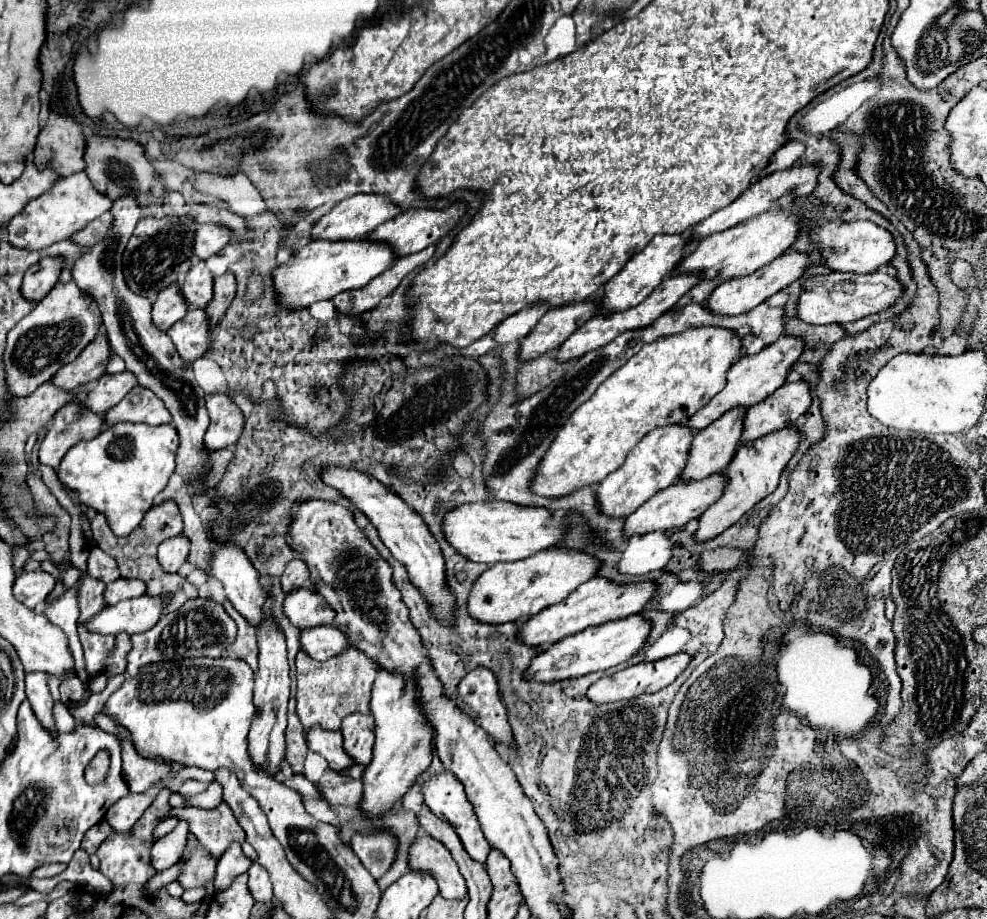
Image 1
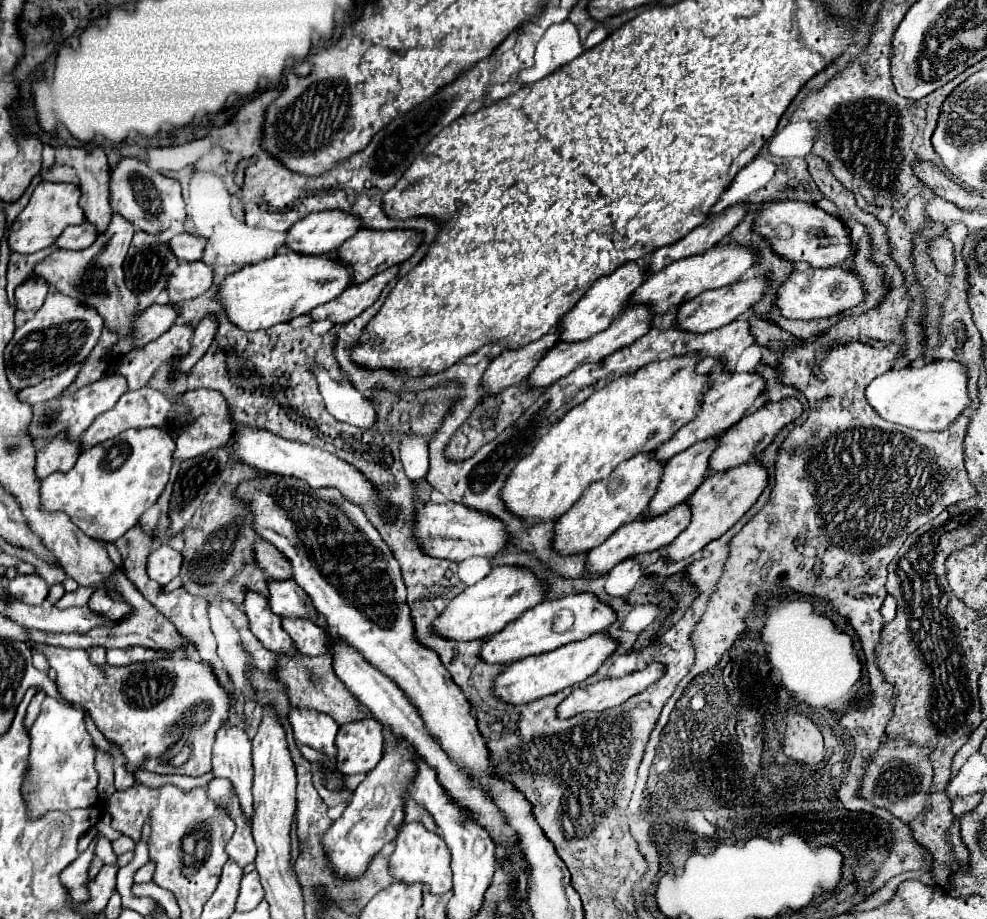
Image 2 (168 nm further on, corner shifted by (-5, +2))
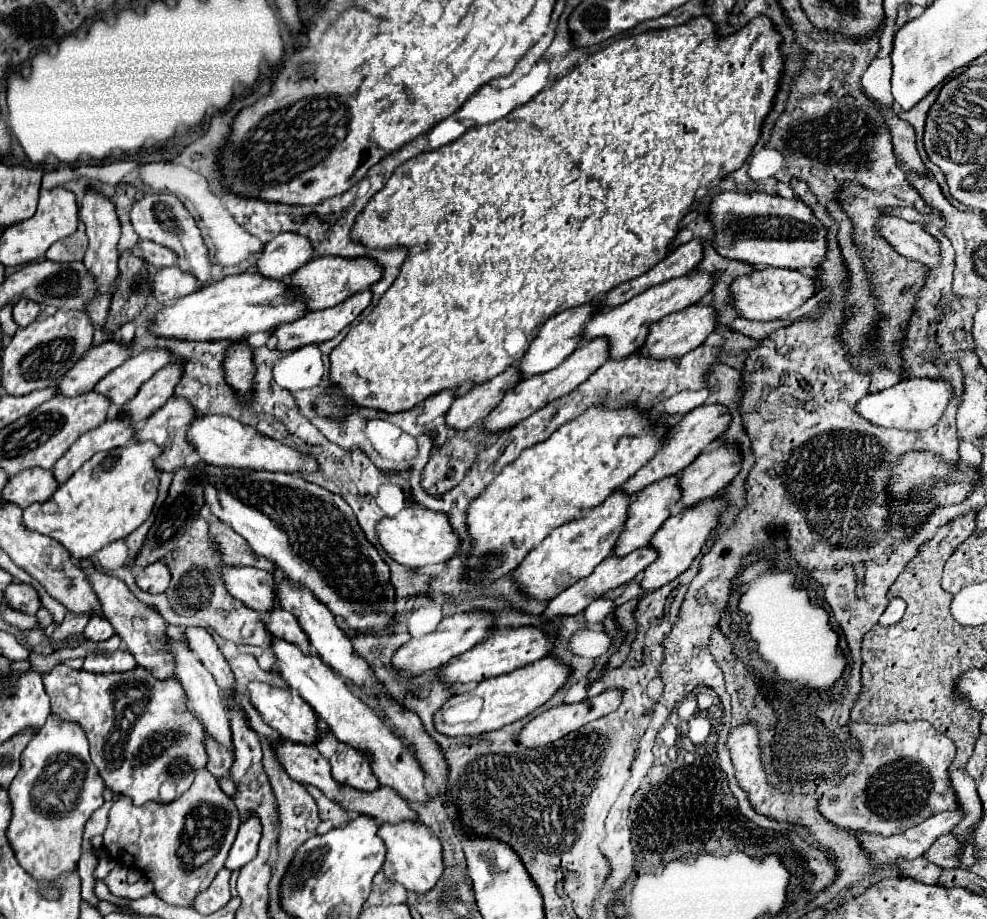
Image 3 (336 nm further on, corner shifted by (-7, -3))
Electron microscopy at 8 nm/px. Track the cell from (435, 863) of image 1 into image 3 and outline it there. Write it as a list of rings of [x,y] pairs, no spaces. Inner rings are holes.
[[[402,821],[396,825],[382,823],[378,829],[378,835],[386,843],[386,861],[382,871],[386,877],[398,885],[402,885],[408,891],[414,893],[426,893],[434,889],[434,883],[442,879],[444,875],[444,855],[442,855],[442,843],[438,837],[422,823]]]

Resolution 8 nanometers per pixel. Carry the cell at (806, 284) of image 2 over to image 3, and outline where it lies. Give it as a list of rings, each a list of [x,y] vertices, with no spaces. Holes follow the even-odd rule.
[[[768,267],[736,279],[732,283],[732,293],[736,297],[736,309],[740,317],[746,317],[752,321],[774,321],[800,309],[800,305],[812,299],[816,295],[816,281],[812,277],[802,275],[800,271]]]

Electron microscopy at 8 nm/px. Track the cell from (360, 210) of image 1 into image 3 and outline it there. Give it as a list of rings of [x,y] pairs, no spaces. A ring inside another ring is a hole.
[[[288,231],[266,243],[256,267],[270,279],[286,279],[312,259],[314,247],[310,247],[310,239],[306,239],[306,235],[294,235]]]

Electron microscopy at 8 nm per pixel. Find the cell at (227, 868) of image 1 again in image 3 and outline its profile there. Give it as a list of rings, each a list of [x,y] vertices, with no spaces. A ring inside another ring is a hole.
[[[248,815],[248,819],[240,823],[236,841],[226,859],[226,869],[236,871],[242,869],[246,863],[250,863],[258,851],[260,835],[262,835],[262,823],[258,823],[256,815]]]

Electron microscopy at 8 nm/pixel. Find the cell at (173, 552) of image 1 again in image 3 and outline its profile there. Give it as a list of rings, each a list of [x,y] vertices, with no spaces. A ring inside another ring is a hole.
[[[158,561],[158,563],[152,563],[144,569],[142,575],[136,577],[136,583],[142,591],[148,591],[148,593],[164,593],[168,583],[170,583],[170,569]]]

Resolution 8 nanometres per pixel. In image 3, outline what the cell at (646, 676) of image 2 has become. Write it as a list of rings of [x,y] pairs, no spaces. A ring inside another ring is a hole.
[[[610,689],[610,691],[604,691],[604,693],[596,695],[596,697],[590,697],[590,699],[580,701],[580,703],[570,703],[570,705],[566,703],[566,705],[548,709],[544,713],[540,713],[538,717],[534,717],[522,729],[518,741],[524,747],[540,747],[540,745],[548,745],[548,743],[552,743],[556,739],[562,739],[570,731],[574,731],[574,729],[578,729],[578,727],[582,727],[582,725],[586,725],[586,723],[590,723],[590,721],[594,721],[598,717],[604,717],[604,715],[616,711],[620,707],[620,703],[622,703],[622,695],[624,695],[624,689]]]

